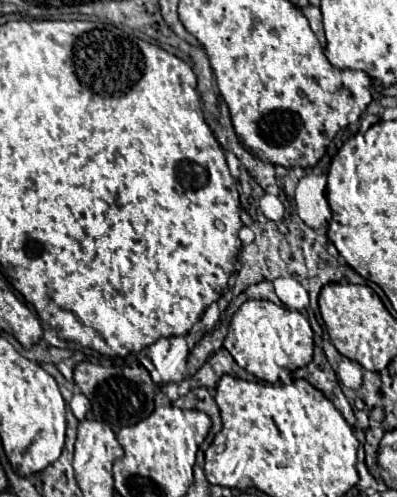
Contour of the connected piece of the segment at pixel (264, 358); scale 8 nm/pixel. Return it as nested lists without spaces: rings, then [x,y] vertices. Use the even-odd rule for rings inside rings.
[[[246,300],[230,320],[230,330],[223,347],[232,358],[258,380],[278,382],[284,370],[294,372],[312,360],[312,328],[296,310],[276,306],[270,300]]]

